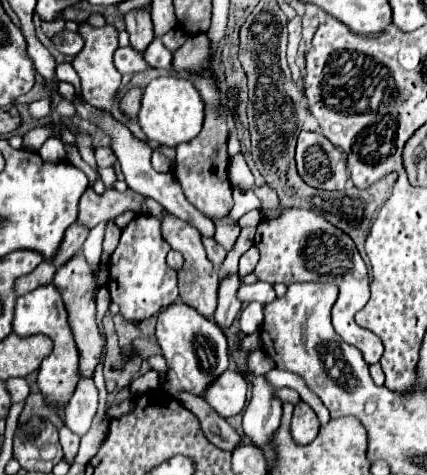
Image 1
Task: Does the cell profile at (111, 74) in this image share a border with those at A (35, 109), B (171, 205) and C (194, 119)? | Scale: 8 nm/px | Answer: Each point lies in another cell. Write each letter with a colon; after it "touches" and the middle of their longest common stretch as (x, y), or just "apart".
A: apart
B: touches (115, 119)
C: touches (141, 129)

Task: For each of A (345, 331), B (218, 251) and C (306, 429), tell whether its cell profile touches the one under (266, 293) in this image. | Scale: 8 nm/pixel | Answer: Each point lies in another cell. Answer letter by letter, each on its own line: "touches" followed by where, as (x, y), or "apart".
A: touches (266, 282)
B: apart
C: apart

